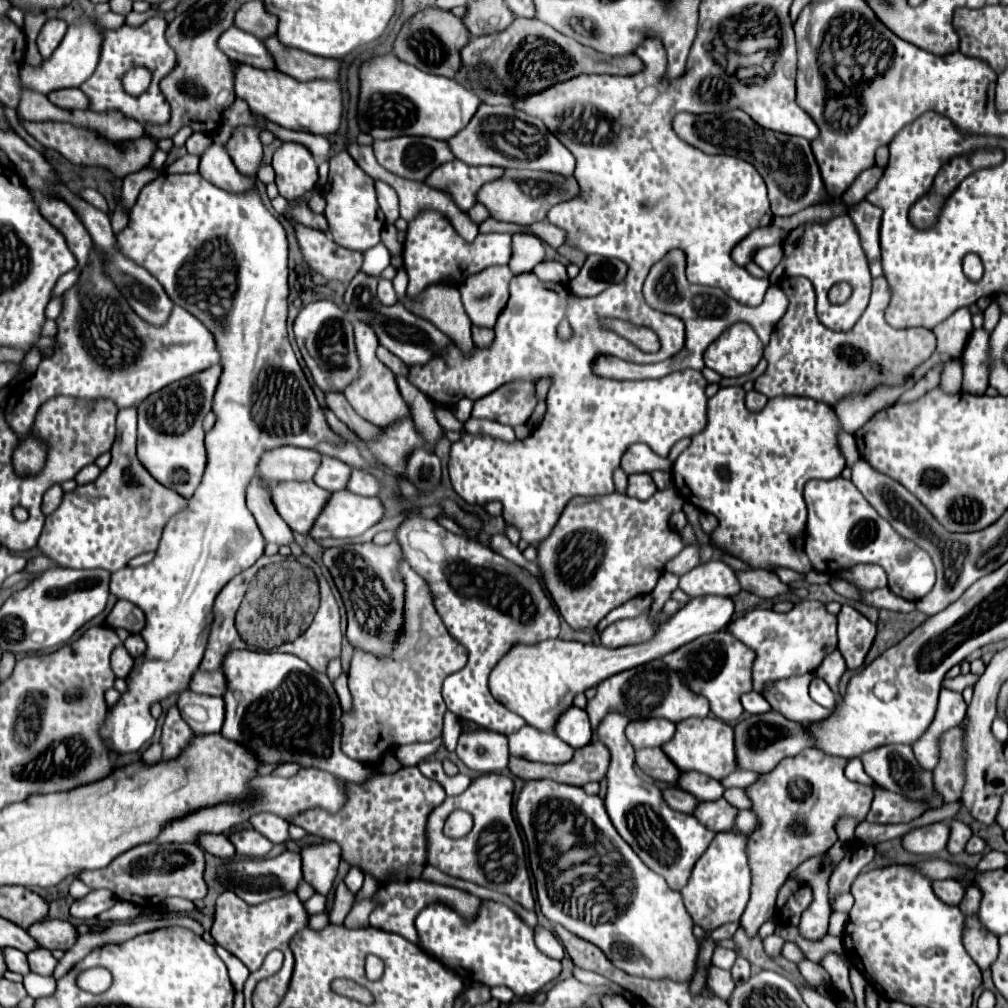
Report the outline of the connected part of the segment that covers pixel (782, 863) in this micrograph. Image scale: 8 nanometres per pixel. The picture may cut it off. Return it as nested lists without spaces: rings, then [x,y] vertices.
[[[812,748],[794,758],[784,758],[772,772],[762,774],[758,782],[746,788],[752,800],[752,812],[760,820],[760,830],[748,836],[748,860],[752,864],[752,894],[740,924],[754,936],[756,930],[774,914],[776,896],[788,874],[802,862],[822,856],[838,842],[836,824],[848,816],[858,822],[866,820],[874,792],[870,786],[850,782],[844,776],[848,760],[822,754]]]

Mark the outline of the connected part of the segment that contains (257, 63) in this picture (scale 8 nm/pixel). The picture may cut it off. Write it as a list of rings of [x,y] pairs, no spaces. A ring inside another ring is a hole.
[[[236,26],[228,28],[228,32],[224,32],[224,36],[220,36],[220,50],[226,56],[232,56],[232,60],[240,62],[240,64],[248,64],[260,70],[274,70],[274,58],[270,54],[270,50],[266,48],[266,44],[256,38],[250,32],[244,32]]]

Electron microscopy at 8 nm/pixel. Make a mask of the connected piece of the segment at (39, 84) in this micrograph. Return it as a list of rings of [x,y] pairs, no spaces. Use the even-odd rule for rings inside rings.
[[[84,20],[82,24],[70,24],[64,40],[54,50],[54,54],[46,60],[42,60],[40,66],[22,64],[20,68],[20,88],[22,90],[34,90],[40,94],[50,94],[60,88],[76,88],[86,78],[92,76],[100,54],[100,28],[94,20]]]

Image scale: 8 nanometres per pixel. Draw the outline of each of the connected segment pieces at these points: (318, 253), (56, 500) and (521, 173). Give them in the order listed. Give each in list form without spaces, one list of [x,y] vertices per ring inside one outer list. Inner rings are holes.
[[[312,188],[312,190],[306,192],[304,196],[300,196],[300,198],[296,198],[296,200],[290,200],[290,202],[288,202],[288,212],[286,212],[284,216],[286,216],[286,220],[288,220],[288,222],[294,226],[294,230],[296,230],[298,246],[300,246],[300,252],[302,252],[302,256],[304,256],[306,266],[308,266],[312,272],[318,272],[318,274],[320,274],[324,280],[328,280],[328,282],[338,280],[338,282],[342,282],[342,284],[350,284],[350,280],[352,280],[352,278],[356,276],[356,272],[362,268],[362,252],[354,252],[354,250],[346,250],[346,248],[342,248],[342,246],[338,246],[338,244],[332,242],[324,232],[296,222],[296,220],[292,218],[292,214],[290,214],[292,208],[296,208],[296,206],[302,204],[302,202],[308,204],[308,200],[310,200],[314,194],[318,194],[318,192],[320,192],[318,188]]]
[[[54,484],[54,486],[50,486],[48,490],[46,490],[46,494],[44,494],[44,502],[42,502],[42,512],[44,514],[50,514],[56,506],[60,506],[60,502],[62,502],[62,496],[64,496],[64,490],[62,490],[62,486],[60,484]]]
[[[506,168],[502,178],[492,180],[480,188],[478,202],[482,202],[490,210],[490,216],[496,220],[514,222],[514,224],[532,224],[532,222],[544,220],[546,212],[552,206],[556,206],[560,202],[568,202],[576,196],[580,196],[580,186],[574,176],[560,176],[560,174],[538,172],[538,170]],[[524,186],[530,186],[530,188],[526,190]]]

